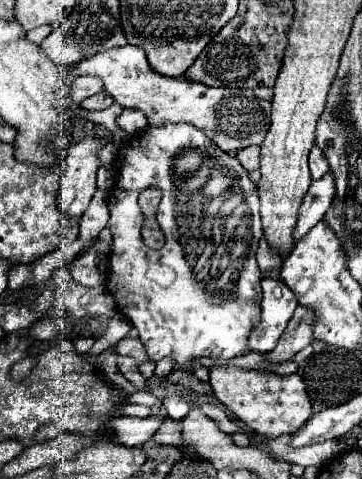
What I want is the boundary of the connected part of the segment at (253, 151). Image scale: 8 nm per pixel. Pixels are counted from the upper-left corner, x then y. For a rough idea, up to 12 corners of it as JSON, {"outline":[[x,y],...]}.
{"outline":[[248,146],[236,154],[248,172],[260,166],[260,146]]}

